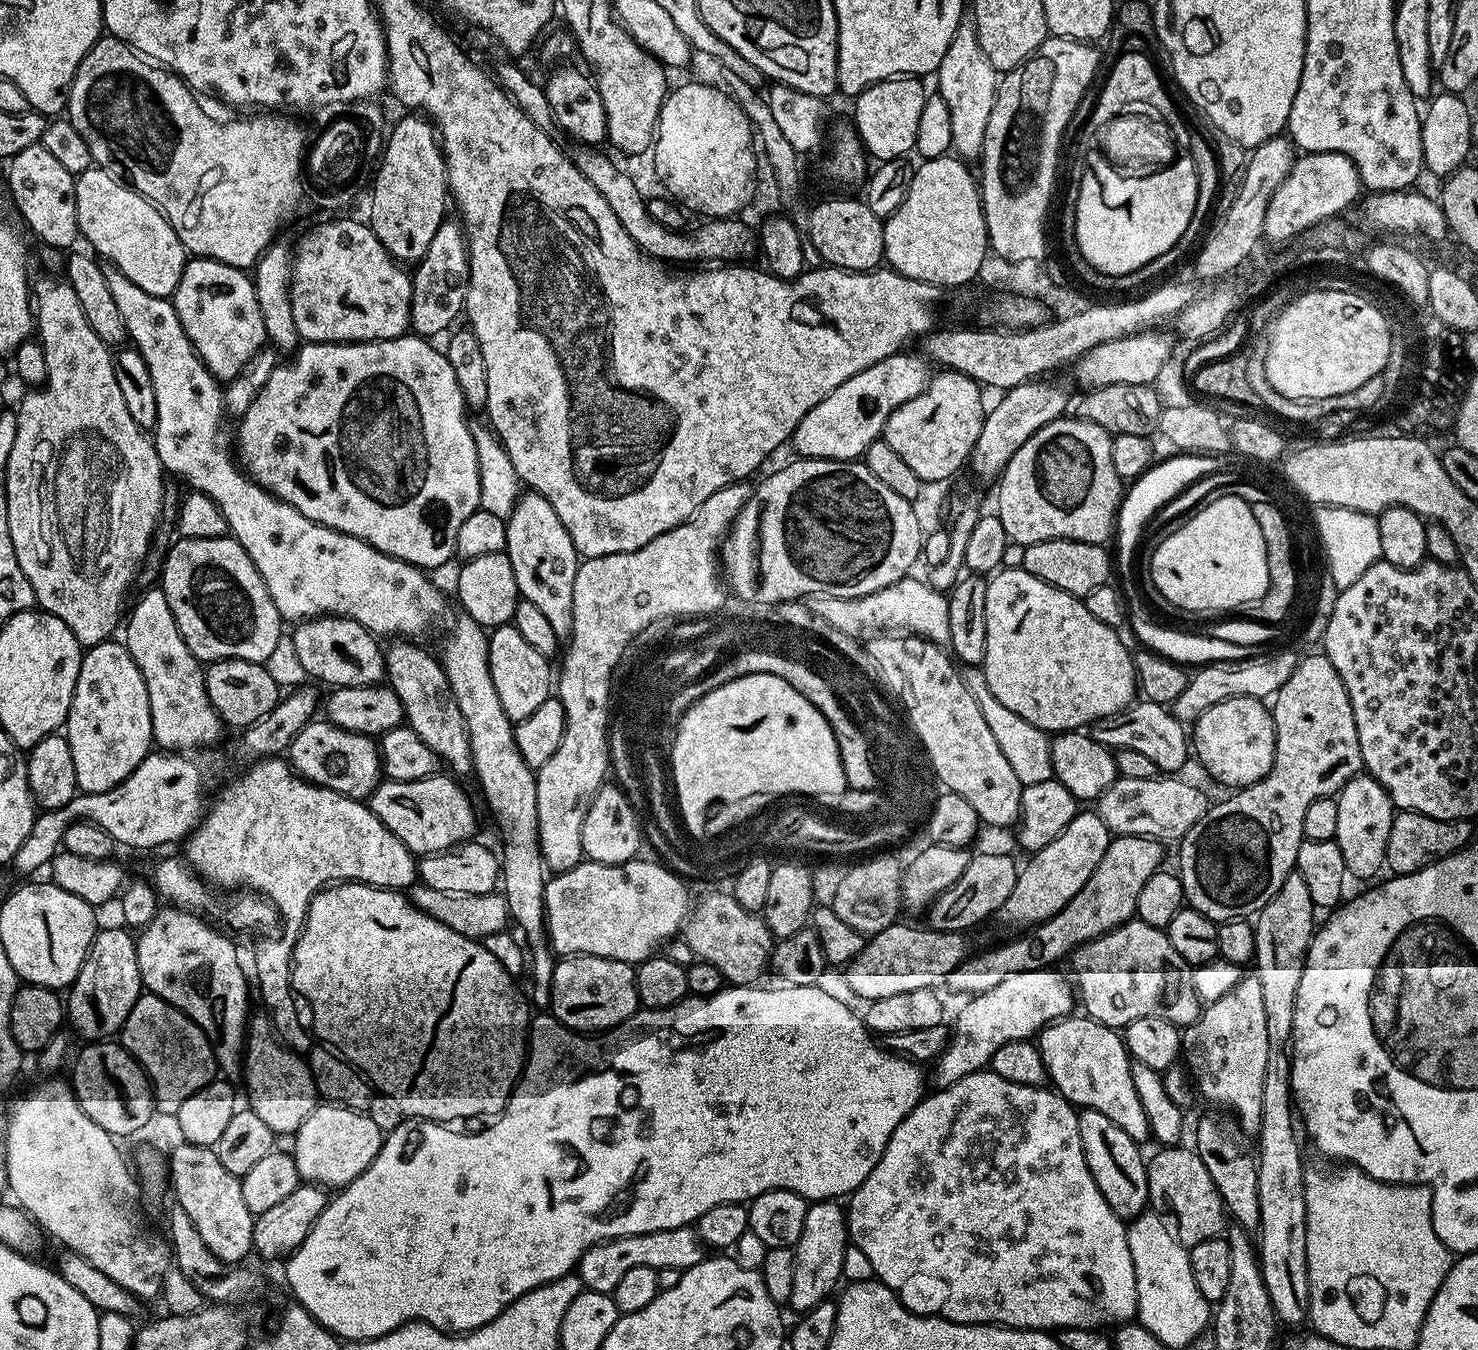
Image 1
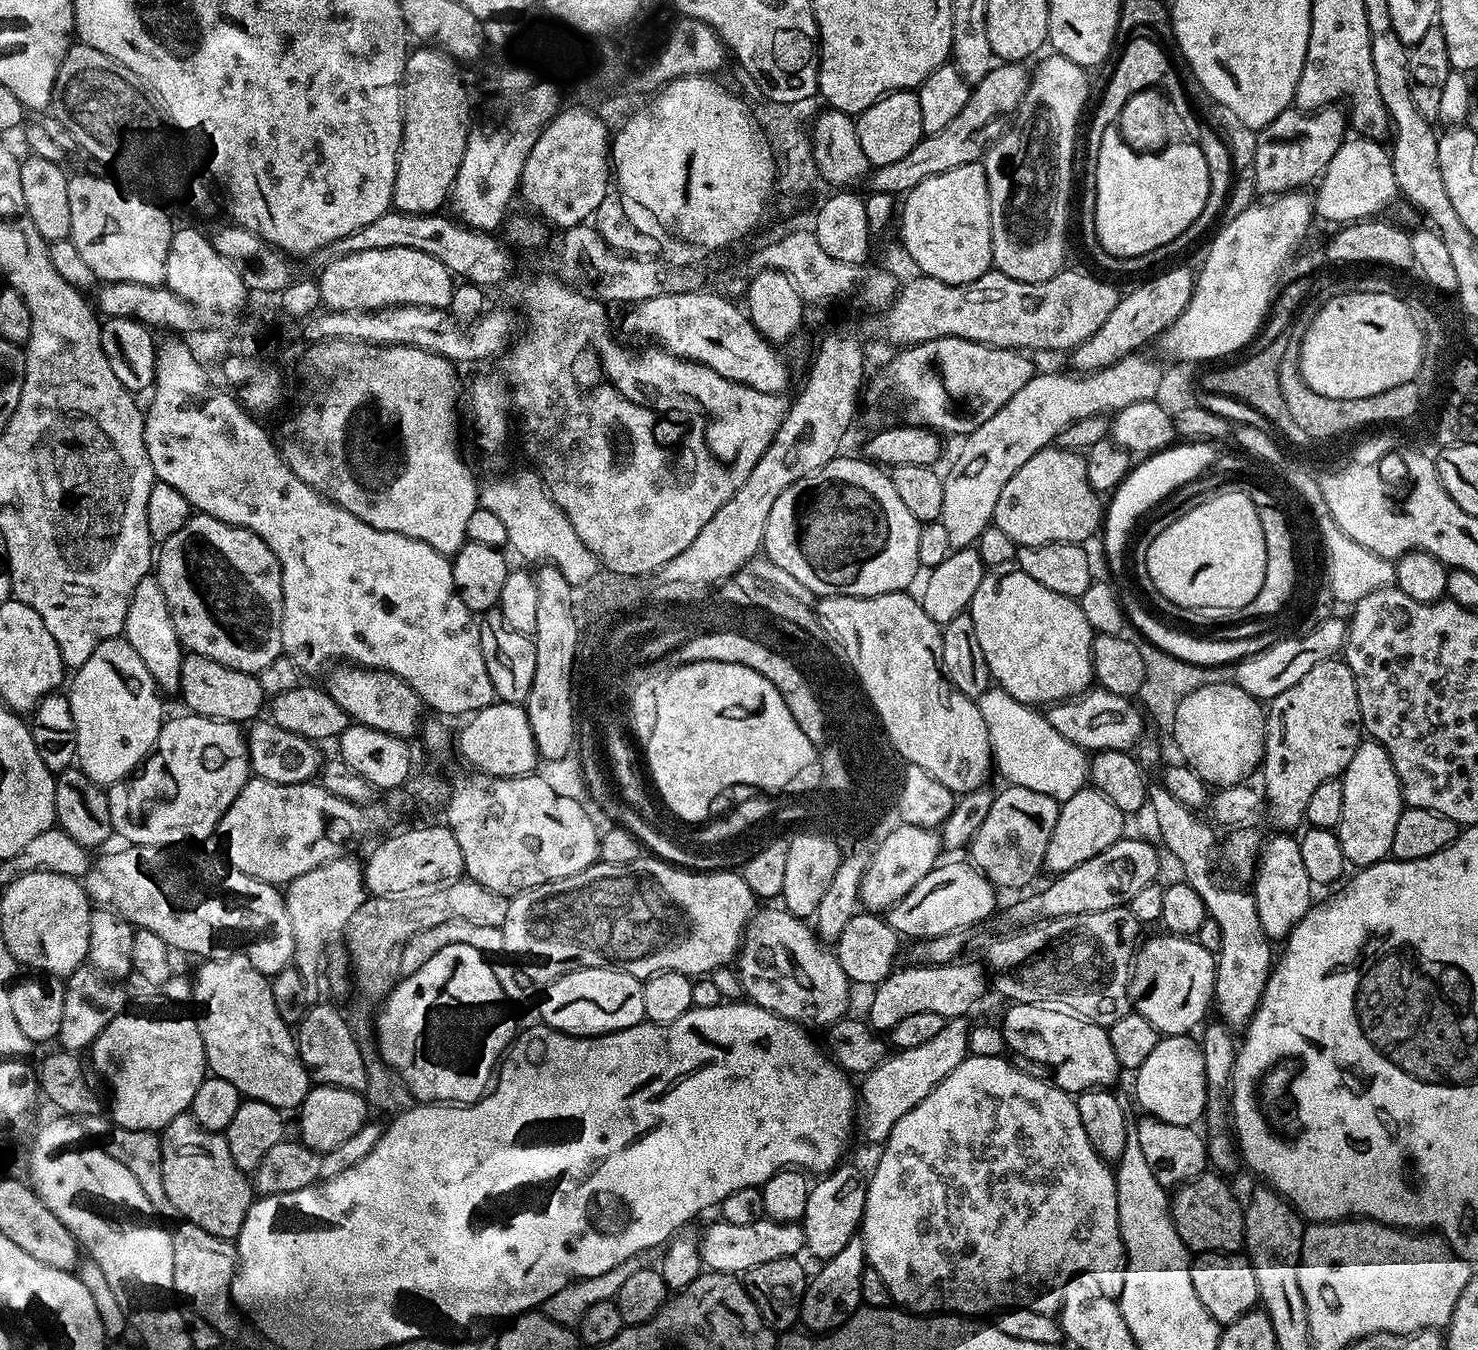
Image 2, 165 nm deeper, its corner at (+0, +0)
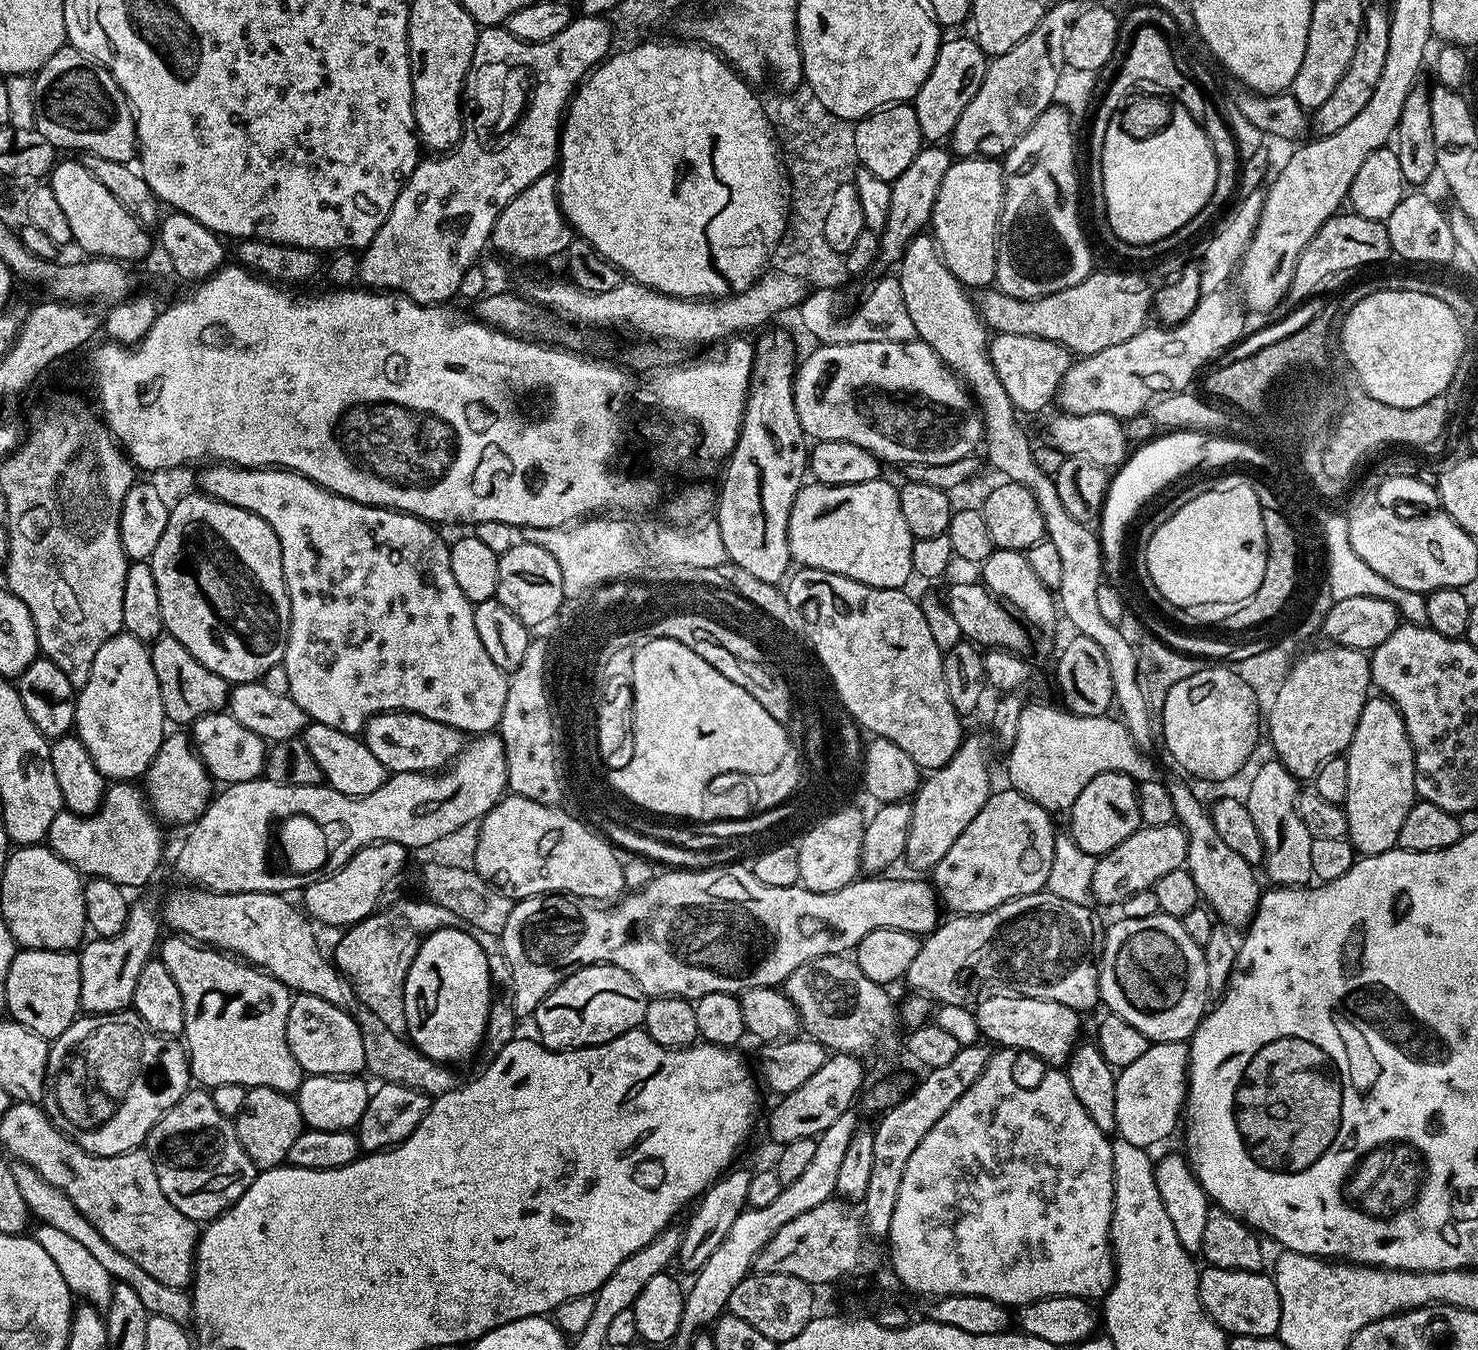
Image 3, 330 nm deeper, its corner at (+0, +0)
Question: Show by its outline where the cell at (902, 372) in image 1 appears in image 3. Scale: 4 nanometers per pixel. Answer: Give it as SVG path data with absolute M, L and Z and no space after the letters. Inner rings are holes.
M997 332L989 339L988 353L998 378L1002 378L1002 386L1006 386L1006 394L1010 394L1012 405L1021 413L1040 412L1048 403L1052 404L1057 399L1063 376L1074 363L1073 353L1058 342L1026 334Z

